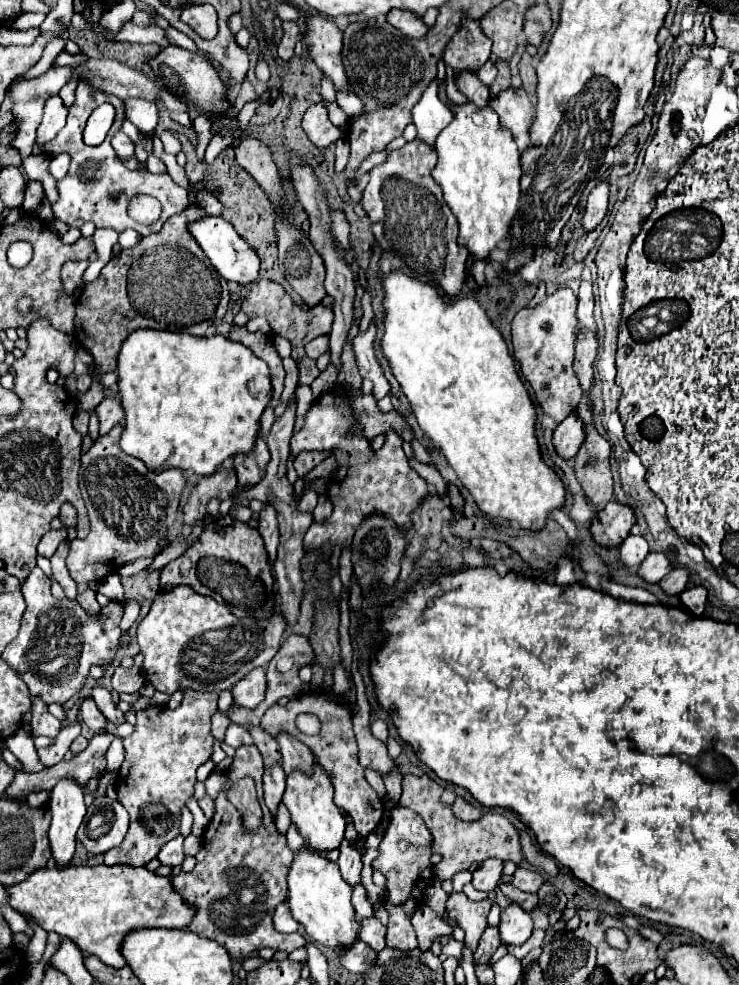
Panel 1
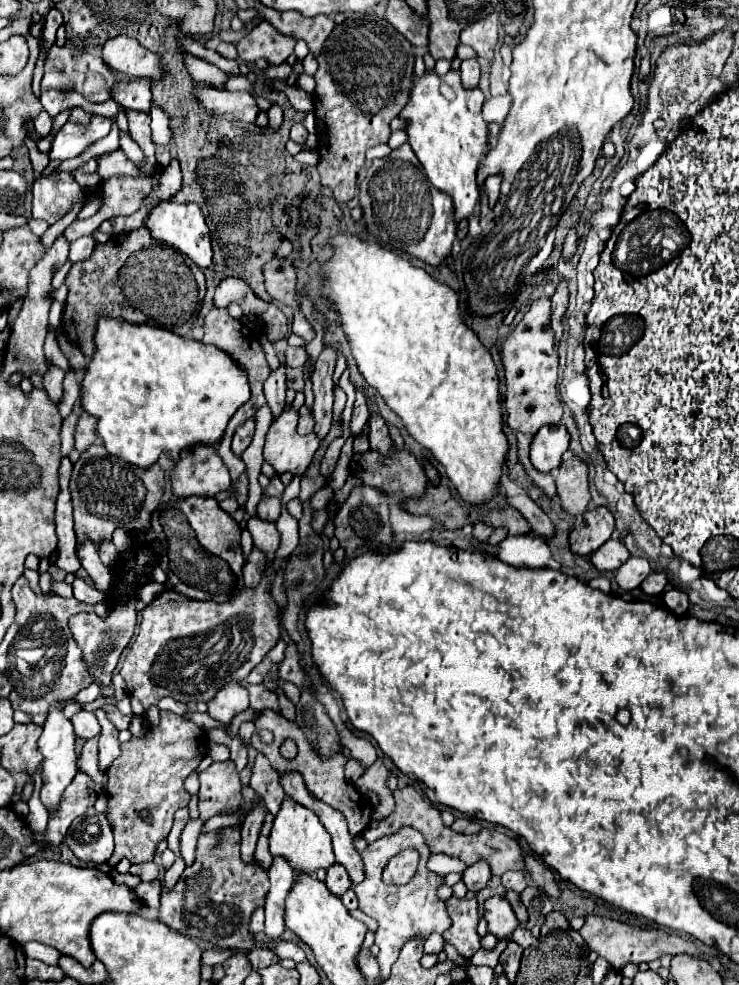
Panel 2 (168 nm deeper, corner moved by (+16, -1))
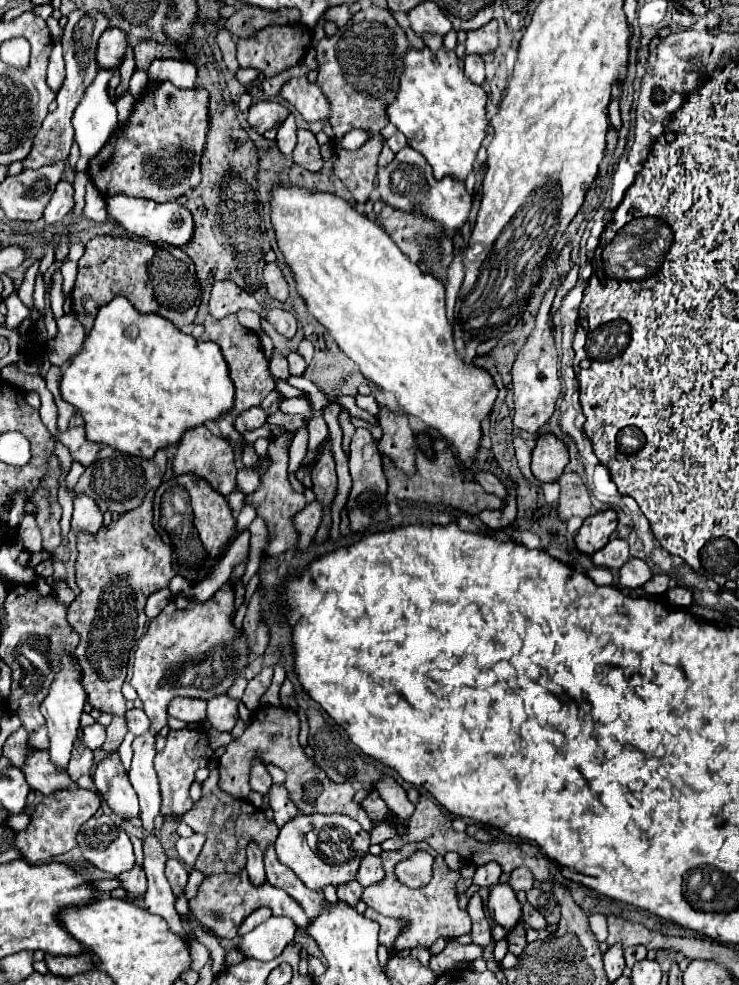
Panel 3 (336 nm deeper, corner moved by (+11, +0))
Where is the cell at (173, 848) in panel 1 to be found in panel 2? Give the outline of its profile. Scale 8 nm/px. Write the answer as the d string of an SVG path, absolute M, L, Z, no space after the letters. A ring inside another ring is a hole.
M142 862L142 864L132 864L130 874L138 876L142 882L150 882L150 880L156 880L158 878L158 868L154 862Z

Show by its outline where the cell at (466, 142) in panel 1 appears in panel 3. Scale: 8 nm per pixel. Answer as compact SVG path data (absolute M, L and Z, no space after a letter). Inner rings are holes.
M409 51L405 57L405 71L401 75L397 99L387 107L389 121L409 139L409 145L419 151L427 163L433 167L437 179L451 177L465 183L473 173L473 163L481 141L485 139L485 127L489 125L485 115L487 93L481 85L475 85L467 75L463 75L463 61L451 51L439 51L439 65L433 65L429 51Z

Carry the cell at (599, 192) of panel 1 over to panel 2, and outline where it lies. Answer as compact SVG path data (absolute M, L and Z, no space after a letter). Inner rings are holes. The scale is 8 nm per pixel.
M572 228L570 234L566 236L564 250L562 250L562 258L564 258L564 260L570 260L570 258L576 254L576 248L578 248L578 238L576 238L576 230Z

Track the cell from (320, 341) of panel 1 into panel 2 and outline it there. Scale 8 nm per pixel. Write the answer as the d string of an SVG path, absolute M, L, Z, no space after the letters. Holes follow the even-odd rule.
M300 346L300 348L288 348L286 350L286 366L288 368L302 368L304 362L306 362L306 348Z

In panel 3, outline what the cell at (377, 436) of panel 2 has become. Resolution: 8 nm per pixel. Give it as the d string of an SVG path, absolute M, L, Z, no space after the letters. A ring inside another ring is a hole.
M357 395L357 405L359 405L361 409L369 411L373 417L379 415L379 405L377 405L375 397L371 397L371 395Z

